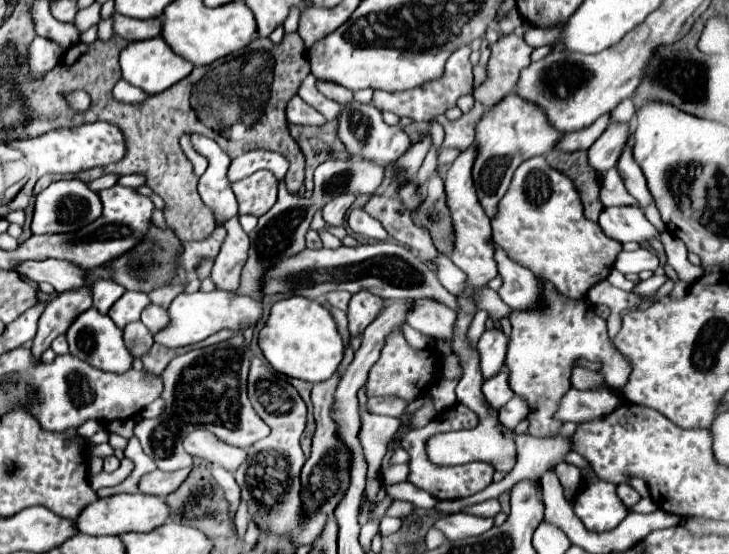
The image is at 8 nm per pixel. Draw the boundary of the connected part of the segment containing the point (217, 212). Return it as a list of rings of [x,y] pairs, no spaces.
[[[193,133],[191,143],[193,143],[193,149],[209,161],[207,171],[199,179],[199,195],[203,203],[213,211],[217,227],[221,227],[225,221],[239,215],[237,201],[231,191],[231,183],[227,181],[227,175],[225,175],[231,159],[227,157],[227,153],[221,151],[221,147],[213,139]]]

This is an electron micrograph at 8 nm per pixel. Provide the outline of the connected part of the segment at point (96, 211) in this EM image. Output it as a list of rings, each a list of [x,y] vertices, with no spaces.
[[[79,179],[71,181],[57,181],[51,183],[45,191],[41,191],[35,199],[35,209],[33,209],[33,221],[31,221],[31,233],[67,233],[75,231],[93,219],[101,215],[101,201],[99,195],[89,191],[87,183]]]

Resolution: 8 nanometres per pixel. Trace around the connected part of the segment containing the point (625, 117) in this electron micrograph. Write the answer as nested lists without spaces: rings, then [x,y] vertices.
[[[625,99],[623,103],[619,103],[615,107],[615,111],[611,111],[611,121],[615,123],[629,123],[635,115],[635,109],[633,109],[633,101],[631,99]]]

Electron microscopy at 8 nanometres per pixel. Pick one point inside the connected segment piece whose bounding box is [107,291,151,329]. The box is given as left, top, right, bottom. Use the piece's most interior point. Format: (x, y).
(129, 307)

